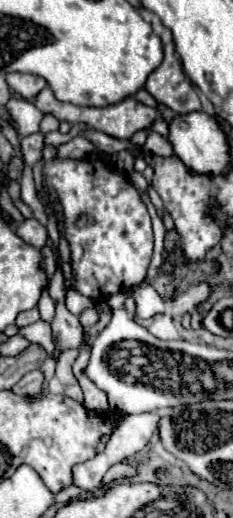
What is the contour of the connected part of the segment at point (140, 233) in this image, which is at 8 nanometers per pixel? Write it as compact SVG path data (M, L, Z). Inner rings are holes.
M94 155L82 161L52 159L44 165L44 189L54 189L64 207L66 237L78 279L76 289L92 301L102 301L104 295L108 297L110 293L140 285L146 279L154 249L150 215L136 187L126 177L108 169L112 167Z

